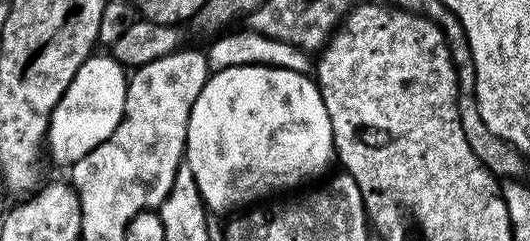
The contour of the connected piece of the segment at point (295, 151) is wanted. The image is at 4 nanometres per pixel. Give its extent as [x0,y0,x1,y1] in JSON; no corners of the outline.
[184,67,335,212]

